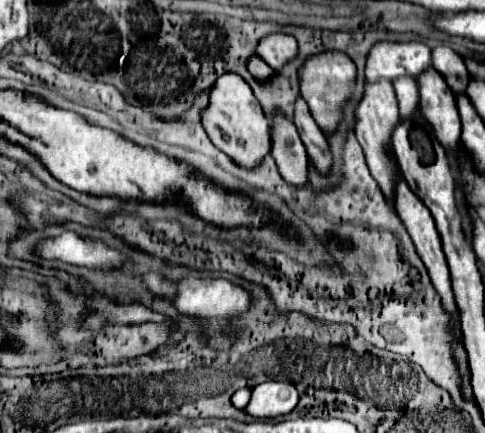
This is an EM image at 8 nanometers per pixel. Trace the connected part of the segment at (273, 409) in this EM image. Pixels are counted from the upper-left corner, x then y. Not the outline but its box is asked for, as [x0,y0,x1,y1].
[245,381,299,417]

